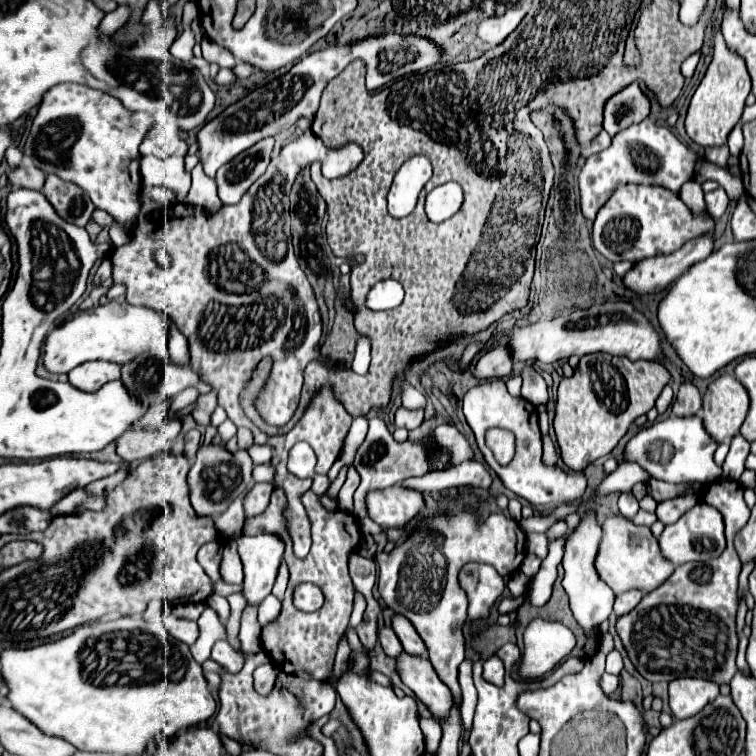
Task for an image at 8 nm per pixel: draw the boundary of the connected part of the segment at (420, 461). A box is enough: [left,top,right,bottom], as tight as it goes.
[353,418,431,520]

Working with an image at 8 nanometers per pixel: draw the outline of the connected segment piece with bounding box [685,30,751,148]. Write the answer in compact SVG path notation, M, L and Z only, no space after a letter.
M717 30L715 38L713 38L713 60L705 72L705 78L701 80L699 88L695 90L689 110L687 110L685 128L687 128L689 138L703 148L727 144L731 130L741 120L741 114L745 108L745 98L749 96L749 92L751 92L751 78L747 74L745 62L739 60L739 56L733 56L733 52L729 52L725 48L725 40L723 40L721 32Z

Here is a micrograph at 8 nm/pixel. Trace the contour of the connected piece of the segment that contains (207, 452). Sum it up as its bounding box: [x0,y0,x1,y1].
[189,444,253,516]

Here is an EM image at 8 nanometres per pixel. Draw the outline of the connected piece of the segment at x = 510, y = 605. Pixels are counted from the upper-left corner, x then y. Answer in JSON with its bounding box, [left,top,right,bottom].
[499,596,525,612]

